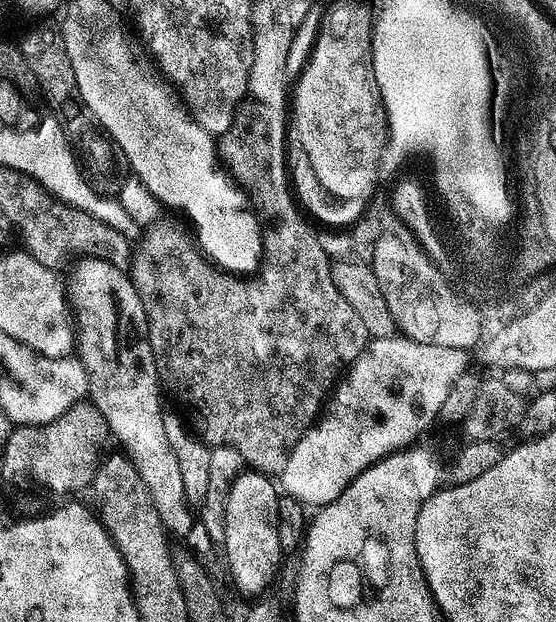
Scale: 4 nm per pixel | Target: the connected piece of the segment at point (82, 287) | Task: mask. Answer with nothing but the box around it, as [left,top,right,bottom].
[65,256,192,537]

